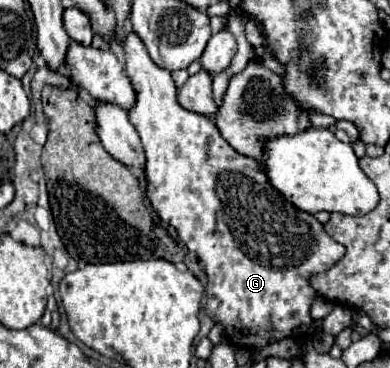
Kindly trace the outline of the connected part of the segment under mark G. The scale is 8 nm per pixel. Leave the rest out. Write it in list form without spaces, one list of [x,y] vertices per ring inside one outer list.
[[[132,32],[126,40],[124,40],[124,52],[126,52],[126,74],[132,82],[132,88],[136,92],[136,104],[128,110],[128,118],[130,118],[130,124],[136,128],[140,140],[142,140],[142,148],[144,148],[144,154],[146,154],[146,194],[148,194],[148,200],[152,202],[152,208],[156,210],[156,214],[160,216],[162,222],[170,224],[178,238],[186,244],[186,248],[190,252],[194,252],[198,256],[198,262],[206,266],[206,276],[208,276],[208,284],[206,284],[206,306],[204,306],[204,312],[214,320],[214,324],[218,326],[224,326],[224,332],[226,332],[226,338],[238,346],[238,348],[246,348],[246,350],[258,350],[258,348],[264,348],[268,344],[274,344],[278,340],[284,340],[284,338],[290,338],[294,330],[300,330],[304,326],[310,326],[312,324],[312,318],[310,318],[310,306],[312,302],[320,296],[312,286],[310,286],[310,278],[316,276],[316,274],[322,274],[326,272],[328,268],[332,268],[346,252],[346,248],[338,242],[334,242],[326,230],[324,230],[324,224],[320,224],[312,214],[304,212],[304,210],[298,210],[294,208],[294,204],[290,204],[288,200],[284,200],[284,196],[280,196],[280,192],[276,192],[276,188],[272,188],[272,184],[268,184],[268,176],[264,172],[264,162],[260,160],[254,160],[254,158],[248,158],[248,156],[242,156],[238,154],[230,144],[224,144],[224,138],[220,136],[216,124],[212,122],[210,116],[200,116],[196,112],[188,112],[186,108],[182,108],[178,104],[178,98],[176,98],[176,86],[174,86],[174,80],[170,76],[168,70],[164,68],[158,68],[156,64],[152,64],[152,58],[148,56],[142,40]]]

